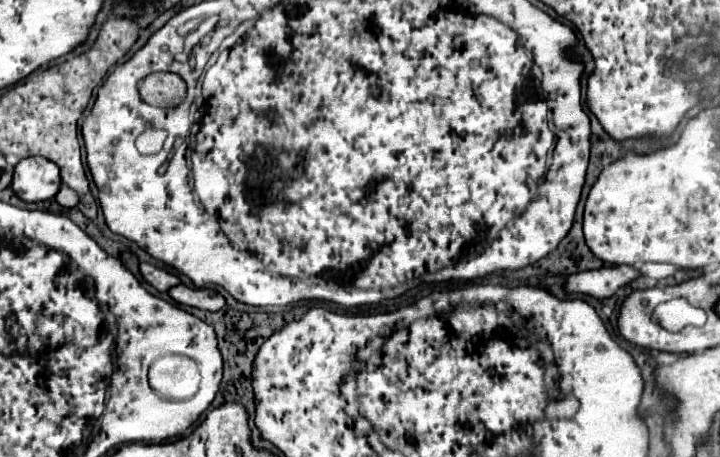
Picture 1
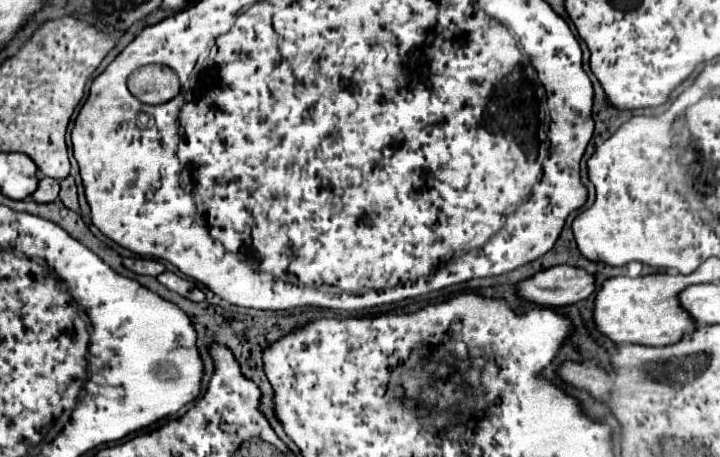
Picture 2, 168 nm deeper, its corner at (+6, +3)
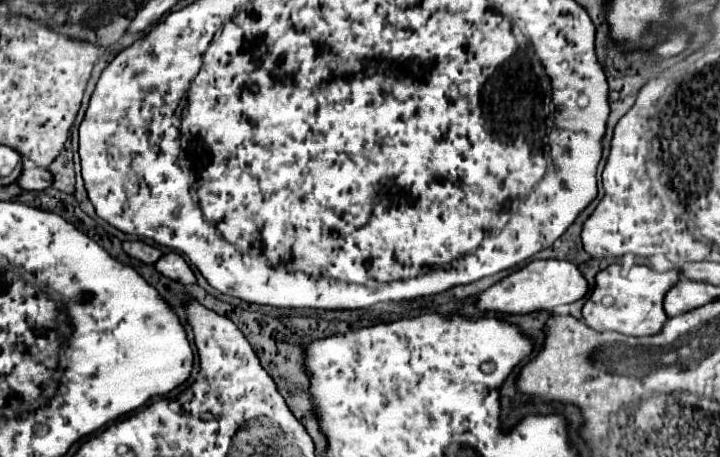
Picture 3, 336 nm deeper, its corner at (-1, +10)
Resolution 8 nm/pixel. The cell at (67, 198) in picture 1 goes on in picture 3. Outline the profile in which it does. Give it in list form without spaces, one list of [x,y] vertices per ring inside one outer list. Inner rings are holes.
[[[25,166],[23,168],[23,174],[21,178],[17,180],[17,184],[23,188],[23,190],[31,190],[31,192],[39,192],[39,190],[45,190],[53,184],[53,176],[49,170],[45,168],[37,168],[37,166]]]

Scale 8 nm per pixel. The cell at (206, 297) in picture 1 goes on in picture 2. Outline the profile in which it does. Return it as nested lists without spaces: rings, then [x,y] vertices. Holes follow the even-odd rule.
[[[164,271],[156,277],[164,287],[168,287],[170,291],[176,291],[178,295],[190,299],[190,301],[204,301],[204,293],[200,291],[200,287],[192,281],[192,279],[184,279],[184,277],[178,277],[176,273],[170,273],[170,271]]]

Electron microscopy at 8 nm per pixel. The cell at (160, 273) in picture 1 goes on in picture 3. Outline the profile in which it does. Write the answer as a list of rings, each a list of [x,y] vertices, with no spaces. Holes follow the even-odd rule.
[[[133,240],[133,242],[125,242],[123,244],[125,254],[129,254],[131,258],[143,262],[143,264],[155,264],[155,260],[159,260],[159,256],[163,256],[161,248],[145,244],[141,240]]]

